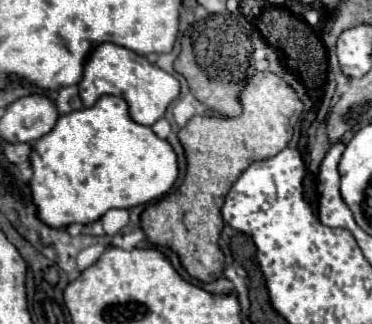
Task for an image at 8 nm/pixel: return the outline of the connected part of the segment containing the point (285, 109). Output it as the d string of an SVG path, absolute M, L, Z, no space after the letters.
M256 72L242 92L242 114L226 118L220 114L194 116L182 130L180 142L188 158L188 172L182 186L142 212L142 228L152 244L178 252L190 276L214 282L224 272L224 254L218 246L224 220L220 208L234 180L254 162L266 160L288 146L294 134L292 116L304 112L296 90L272 72Z

